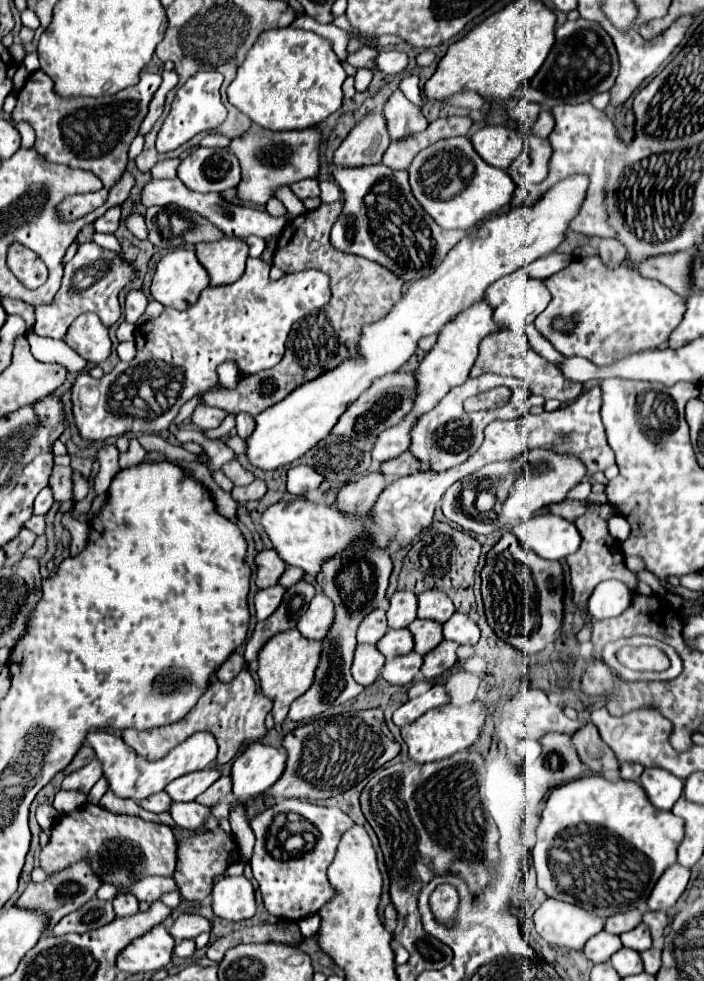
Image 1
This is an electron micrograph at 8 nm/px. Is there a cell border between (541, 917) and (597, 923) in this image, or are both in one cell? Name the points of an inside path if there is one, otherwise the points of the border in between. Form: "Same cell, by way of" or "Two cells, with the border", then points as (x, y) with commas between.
Same cell, by way of (569, 918)

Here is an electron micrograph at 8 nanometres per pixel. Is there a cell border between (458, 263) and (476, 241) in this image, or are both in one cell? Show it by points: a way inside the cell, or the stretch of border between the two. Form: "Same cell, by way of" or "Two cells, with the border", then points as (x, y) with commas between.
Same cell, by way of (470, 262)

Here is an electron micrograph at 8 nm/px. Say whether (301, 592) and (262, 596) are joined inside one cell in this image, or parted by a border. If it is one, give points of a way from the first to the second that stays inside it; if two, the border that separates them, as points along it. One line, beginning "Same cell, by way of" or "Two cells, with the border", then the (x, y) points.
Two cells, with the border (259, 622), (265, 621), (265, 619), (268, 619), (275, 612), (275, 609), (279, 607), (281, 601), (283, 600), (283, 595), (285, 594), (286, 589)

